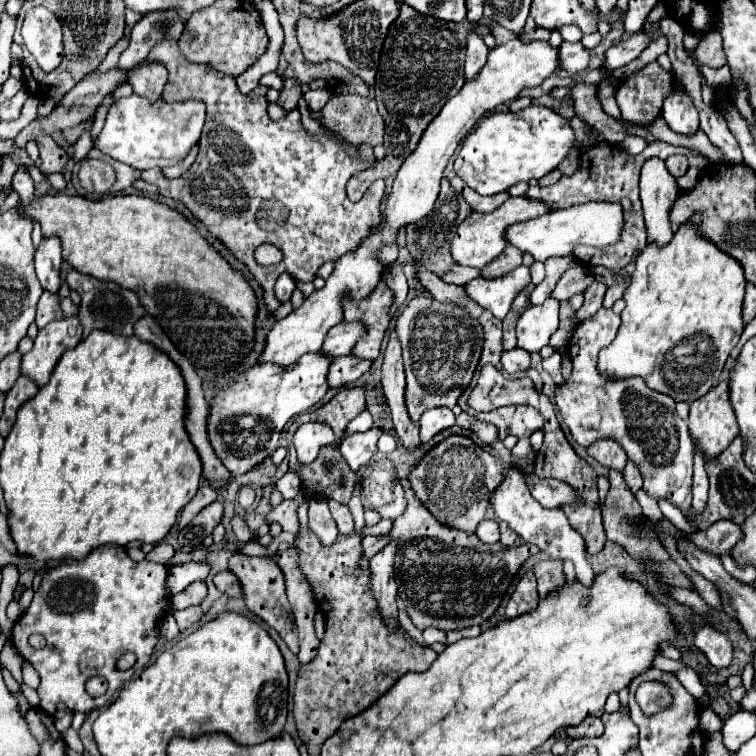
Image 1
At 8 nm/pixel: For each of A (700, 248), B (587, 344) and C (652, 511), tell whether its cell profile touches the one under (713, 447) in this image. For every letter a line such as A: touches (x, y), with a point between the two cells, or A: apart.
A: touches (704, 394)
B: touches (690, 436)
C: apart

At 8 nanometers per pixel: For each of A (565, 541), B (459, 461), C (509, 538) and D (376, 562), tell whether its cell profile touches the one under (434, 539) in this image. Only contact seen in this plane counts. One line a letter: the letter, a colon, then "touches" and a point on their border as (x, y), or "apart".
A: touches (532, 545)
B: touches (432, 514)
C: touches (509, 546)
D: touches (394, 564)

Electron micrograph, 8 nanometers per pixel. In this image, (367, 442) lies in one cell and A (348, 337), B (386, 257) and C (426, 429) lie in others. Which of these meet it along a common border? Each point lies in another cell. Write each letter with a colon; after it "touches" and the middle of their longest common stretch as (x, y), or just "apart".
A: apart
B: apart
C: apart

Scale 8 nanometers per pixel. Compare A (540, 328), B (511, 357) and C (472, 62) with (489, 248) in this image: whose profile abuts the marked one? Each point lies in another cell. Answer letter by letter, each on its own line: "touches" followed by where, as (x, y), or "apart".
A: apart
B: apart
C: apart

